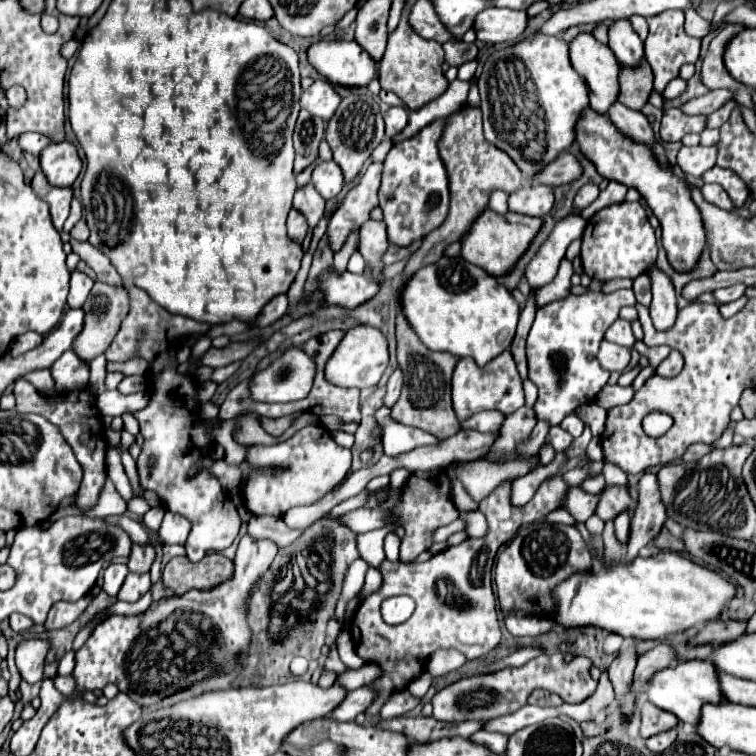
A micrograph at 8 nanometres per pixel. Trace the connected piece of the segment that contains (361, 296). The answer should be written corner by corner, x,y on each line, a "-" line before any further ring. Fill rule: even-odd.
334,270
330,274
322,276
322,286
326,290
328,304
346,306
350,310
354,310
362,302
368,302
370,298
374,298
380,290
380,286
376,282
370,282
364,276
356,276
350,272
336,276

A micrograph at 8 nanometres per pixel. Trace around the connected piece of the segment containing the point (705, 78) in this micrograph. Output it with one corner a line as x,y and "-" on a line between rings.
728,24
712,38
710,48
708,48
708,52
702,60
702,68
700,68
700,82
708,90
726,88
726,86
742,86
740,82
734,82
734,78
730,78
730,74
726,74
726,68
722,66
722,48
726,48
728,38
738,34
738,30
742,30
742,26

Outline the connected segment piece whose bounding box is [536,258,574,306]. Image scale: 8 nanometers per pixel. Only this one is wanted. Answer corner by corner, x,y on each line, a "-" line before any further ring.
564,258
560,262
560,268
558,268
556,278
550,284
542,286
540,290
536,290
536,304
538,306
544,306
546,302
554,302
554,300
566,298
570,294
570,276
573,274
572,264

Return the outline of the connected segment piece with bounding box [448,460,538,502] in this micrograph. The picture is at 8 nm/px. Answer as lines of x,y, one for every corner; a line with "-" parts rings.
537,460
526,462
511,461
505,464
488,462
468,462
458,468
448,468
452,480
460,480
468,494
480,502
506,479
516,480
525,476
538,466

